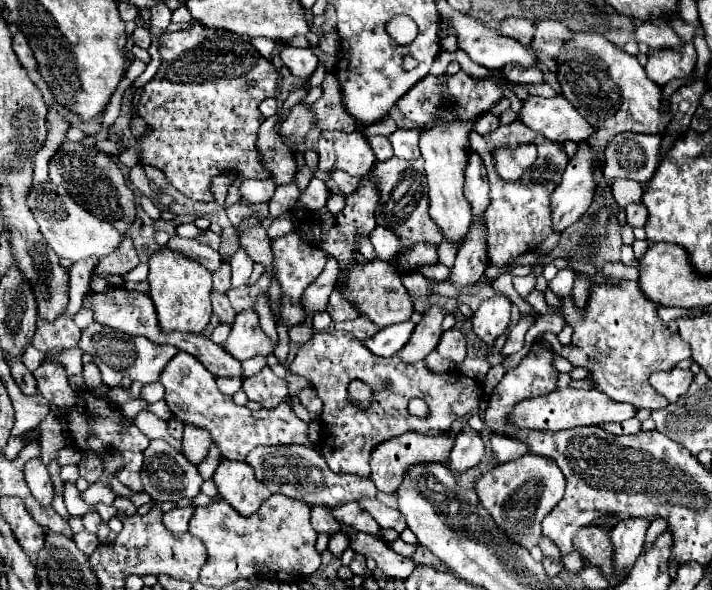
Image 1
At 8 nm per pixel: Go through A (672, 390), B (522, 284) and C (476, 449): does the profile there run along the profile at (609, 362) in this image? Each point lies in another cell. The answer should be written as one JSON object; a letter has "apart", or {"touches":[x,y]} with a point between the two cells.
{"A":{"touches":[653,387]},"B":"apart","C":"apart"}

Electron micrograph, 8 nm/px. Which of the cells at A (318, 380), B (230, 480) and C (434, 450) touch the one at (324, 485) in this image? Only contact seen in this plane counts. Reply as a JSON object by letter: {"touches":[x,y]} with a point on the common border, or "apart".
{"A":{"touches":[338,473]},"B":{"touches":[257,478]},"C":{"touches":[372,483]}}

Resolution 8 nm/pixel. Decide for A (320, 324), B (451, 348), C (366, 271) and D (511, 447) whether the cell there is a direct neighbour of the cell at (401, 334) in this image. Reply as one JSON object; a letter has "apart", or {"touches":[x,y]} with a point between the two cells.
{"A":"apart","B":"apart","C":{"touches":[395,324]},"D":"apart"}

